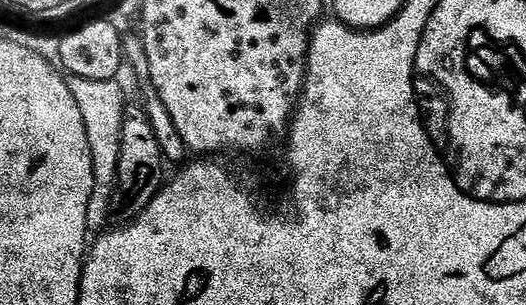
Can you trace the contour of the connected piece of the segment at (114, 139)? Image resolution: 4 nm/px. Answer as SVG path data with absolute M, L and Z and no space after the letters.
M66 77L69 90L77 102L77 110L81 110L81 118L85 122L85 134L89 134L89 150L93 158L93 174L95 185L91 195L92 209L110 209L111 198L119 174L119 155L121 154L121 138L125 103L123 104L123 88L118 79L105 82L93 82L89 78Z

